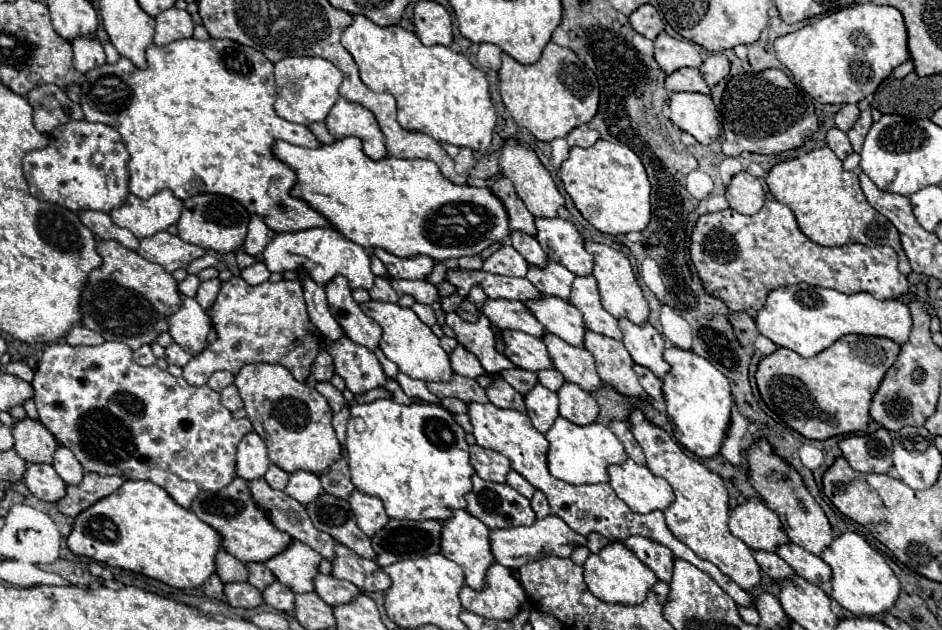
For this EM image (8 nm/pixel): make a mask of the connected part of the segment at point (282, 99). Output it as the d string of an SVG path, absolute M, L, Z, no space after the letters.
M284 58L276 62L276 114L284 120L298 122L298 124L312 124L326 120L330 108L338 100L338 88L342 84L342 72L324 58Z

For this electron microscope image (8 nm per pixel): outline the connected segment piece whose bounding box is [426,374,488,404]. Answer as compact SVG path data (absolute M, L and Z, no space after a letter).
M454 374L450 382L428 382L426 384L428 390L432 394L436 394L438 398L458 398L462 402L488 402L486 392L476 384L474 378L466 378L466 376L458 376Z

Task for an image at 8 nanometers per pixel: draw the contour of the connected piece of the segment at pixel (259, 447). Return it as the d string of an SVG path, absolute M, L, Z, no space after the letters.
M256 432L246 434L240 440L238 452L236 452L238 476L246 478L246 480L258 480L266 474L268 466L270 466L270 458L268 458L266 442Z

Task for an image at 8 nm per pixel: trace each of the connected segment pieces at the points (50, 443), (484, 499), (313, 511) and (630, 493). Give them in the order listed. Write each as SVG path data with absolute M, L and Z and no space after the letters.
M24 418L22 422L16 422L12 428L14 434L14 450L18 456L30 464L52 464L54 452L56 452L56 440L46 430L44 424Z
M472 476L472 492L466 496L466 510L484 522L490 530L494 528L512 528L512 526L530 526L536 520L530 500L520 496L508 484L496 484Z
M322 494L316 502L308 504L306 510L318 530L328 532L340 544L352 548L358 556L376 560L376 552L370 544L370 538L358 528L354 512L346 500L340 500L332 494Z
M634 460L610 466L608 474L616 496L622 498L632 512L648 514L666 510L676 498L672 486L664 478L654 476L646 466L640 466Z

